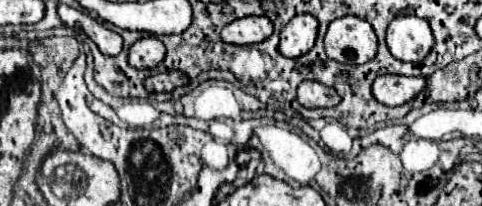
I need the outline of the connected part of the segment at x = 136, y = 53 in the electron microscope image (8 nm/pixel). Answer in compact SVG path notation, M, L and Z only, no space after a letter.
M143 37L129 47L129 65L135 69L153 69L165 57L163 43L155 37Z

